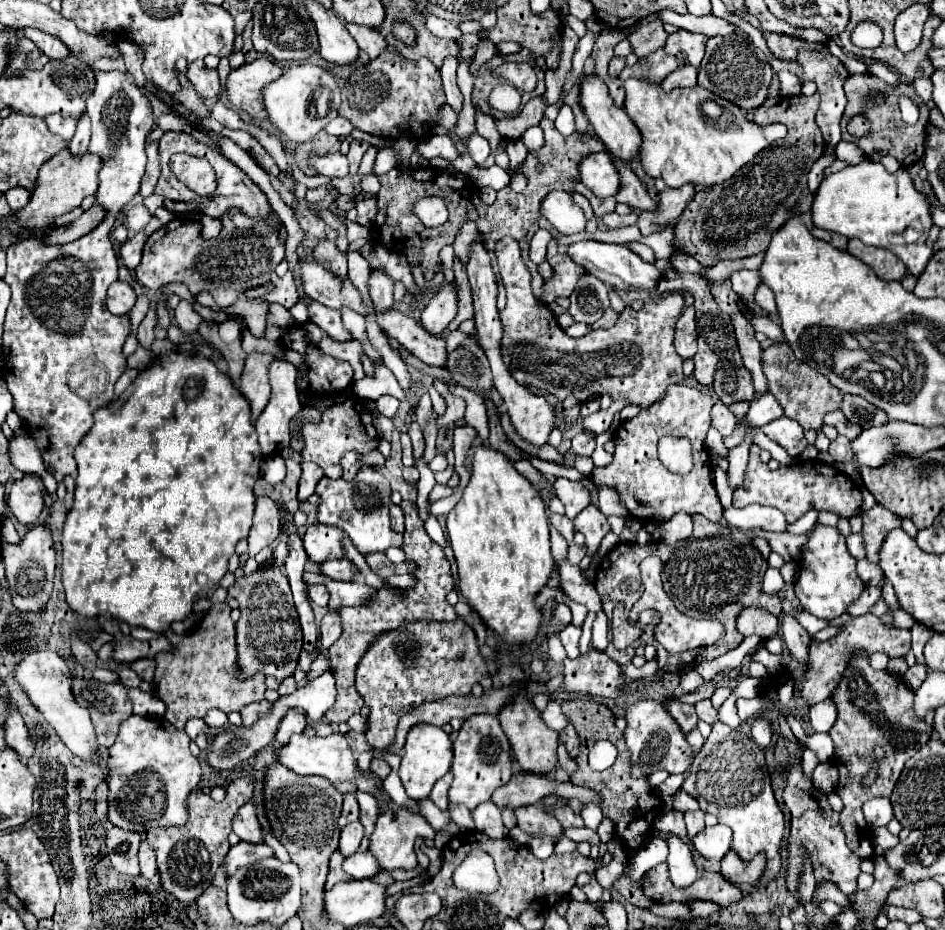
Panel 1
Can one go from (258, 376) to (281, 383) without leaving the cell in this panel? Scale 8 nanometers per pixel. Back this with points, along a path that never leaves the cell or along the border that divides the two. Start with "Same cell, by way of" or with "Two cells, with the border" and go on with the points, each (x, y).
Two cells, with the border (255, 422), (266, 408), (266, 405), (268, 405), (271, 397), (271, 385), (269, 382), (270, 365), (274, 361), (286, 360)

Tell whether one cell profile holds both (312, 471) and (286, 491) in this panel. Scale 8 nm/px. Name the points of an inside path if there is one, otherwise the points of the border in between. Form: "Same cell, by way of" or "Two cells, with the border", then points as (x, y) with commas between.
Two cells, with the border (299, 502), (299, 499), (297, 498), (297, 492), (299, 482), (301, 479), (301, 463)

